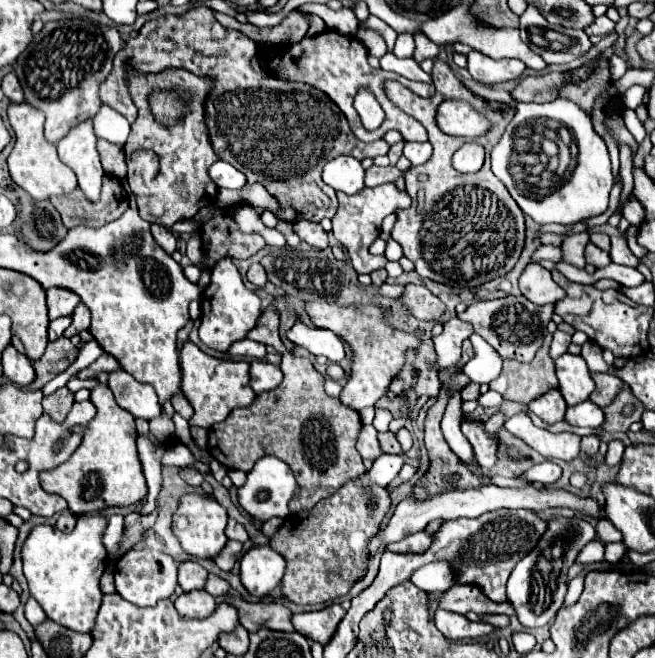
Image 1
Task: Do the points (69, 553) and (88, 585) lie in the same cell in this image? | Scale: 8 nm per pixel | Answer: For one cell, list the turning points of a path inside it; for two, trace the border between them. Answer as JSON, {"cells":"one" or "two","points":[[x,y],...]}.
{"cells":"one","points":[[82,567]]}

